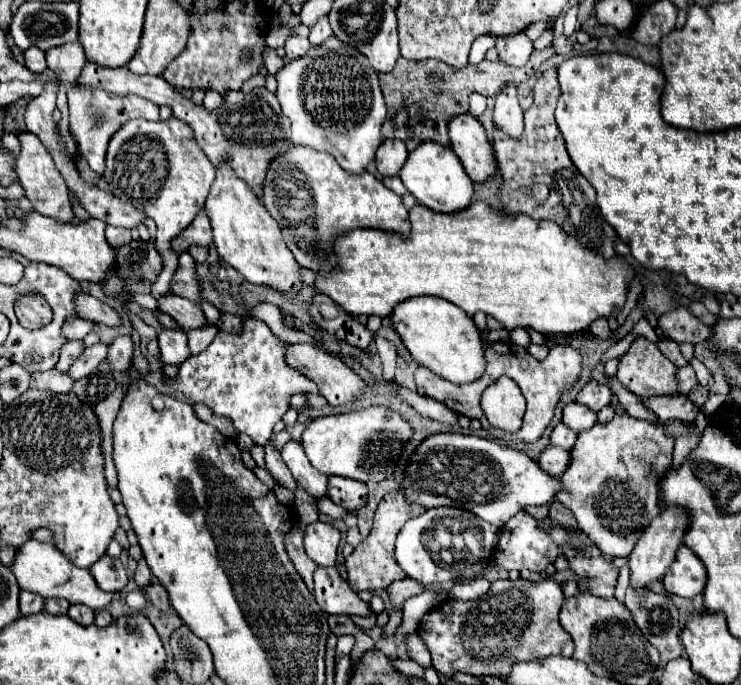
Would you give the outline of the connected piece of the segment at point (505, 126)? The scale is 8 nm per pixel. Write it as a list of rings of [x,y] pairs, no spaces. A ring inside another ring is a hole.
[[[507,84],[497,96],[495,96],[495,108],[493,108],[493,126],[507,132],[511,138],[521,138],[523,134],[523,110],[517,102],[517,90],[515,84]]]

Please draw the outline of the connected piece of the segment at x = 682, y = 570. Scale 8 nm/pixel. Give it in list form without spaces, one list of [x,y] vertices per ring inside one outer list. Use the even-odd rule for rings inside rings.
[[[681,544],[671,568],[663,578],[665,590],[675,596],[693,598],[703,592],[705,582],[707,582],[707,570],[703,562],[695,556],[695,552],[691,552],[691,548]]]

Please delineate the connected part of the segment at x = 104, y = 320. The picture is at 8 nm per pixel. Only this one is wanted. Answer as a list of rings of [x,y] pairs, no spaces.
[[[79,294],[77,298],[77,312],[81,318],[87,318],[87,320],[93,320],[93,322],[101,322],[105,326],[111,326],[111,328],[117,328],[121,326],[121,316],[107,304],[103,304],[101,300],[93,298],[91,294]]]

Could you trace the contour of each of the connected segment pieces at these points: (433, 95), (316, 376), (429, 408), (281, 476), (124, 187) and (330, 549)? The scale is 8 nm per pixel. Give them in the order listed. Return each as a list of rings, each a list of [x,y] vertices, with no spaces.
[[[553,46],[545,50],[533,50],[529,62],[521,68],[513,68],[503,62],[489,62],[489,60],[483,60],[477,66],[467,64],[463,68],[451,68],[439,60],[413,62],[399,58],[397,66],[389,74],[379,74],[381,92],[387,104],[387,120],[383,124],[383,136],[403,140],[409,152],[427,140],[439,142],[441,146],[449,146],[447,124],[451,118],[469,112],[467,98],[471,92],[479,92],[483,96],[495,96],[507,82],[519,84],[531,80],[539,70],[539,66],[545,60],[549,60],[553,54],[555,54]]]
[[[289,344],[287,346],[287,352],[285,352],[285,362],[299,370],[301,374],[305,374],[309,380],[313,380],[319,388],[319,392],[327,398],[327,402],[331,406],[343,406],[343,404],[349,404],[353,402],[355,398],[361,396],[361,390],[365,388],[365,382],[345,364],[341,362],[339,358],[327,354],[325,350],[317,348],[317,346],[311,346],[311,344]]]
[[[399,388],[399,396],[409,404],[413,406],[421,416],[427,416],[431,420],[437,420],[437,422],[443,422],[443,424],[457,424],[459,416],[449,410],[445,404],[433,400],[433,398],[427,398],[427,396],[421,396],[417,392],[411,392],[407,388]]]
[[[269,440],[263,450],[265,450],[265,466],[267,466],[269,474],[271,474],[281,486],[285,486],[285,488],[289,488],[289,490],[293,492],[293,490],[295,490],[295,478],[291,476],[291,472],[289,472],[287,466],[285,466],[285,462],[281,460],[281,454],[279,454],[279,450],[275,448],[275,444]]]
[[[169,118],[165,122],[147,122],[147,120],[129,120],[121,126],[119,132],[111,136],[111,144],[105,156],[103,180],[109,190],[125,202],[145,210],[157,224],[157,242],[159,254],[163,258],[163,272],[151,286],[151,296],[155,300],[171,294],[171,280],[179,266],[177,254],[171,250],[171,242],[191,224],[195,214],[203,208],[209,188],[215,182],[215,166],[199,150],[193,130],[177,120]]]
[[[313,522],[305,528],[305,552],[319,566],[333,566],[341,532],[333,524]]]

